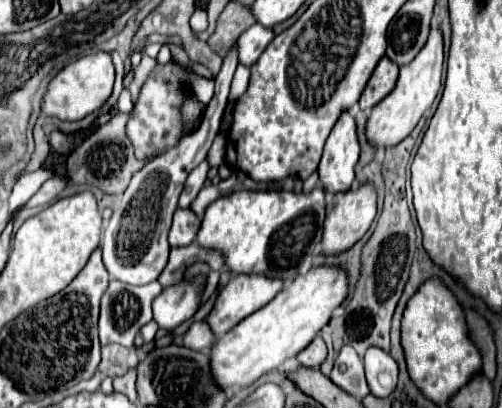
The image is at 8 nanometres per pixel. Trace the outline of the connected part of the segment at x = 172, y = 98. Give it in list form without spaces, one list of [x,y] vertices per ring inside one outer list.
[[[170,59],[166,65],[156,65],[146,83],[140,89],[140,97],[130,111],[130,119],[126,123],[126,137],[134,147],[134,155],[138,159],[154,159],[166,149],[178,145],[178,141],[186,135],[184,119],[182,119],[182,103],[186,95],[192,93],[188,75],[192,73],[192,63],[178,63]]]

